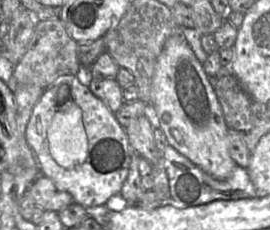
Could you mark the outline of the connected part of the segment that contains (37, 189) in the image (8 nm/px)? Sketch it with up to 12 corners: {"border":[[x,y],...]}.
{"border":[[39,175],[26,193],[54,212],[75,203],[68,192]]}

